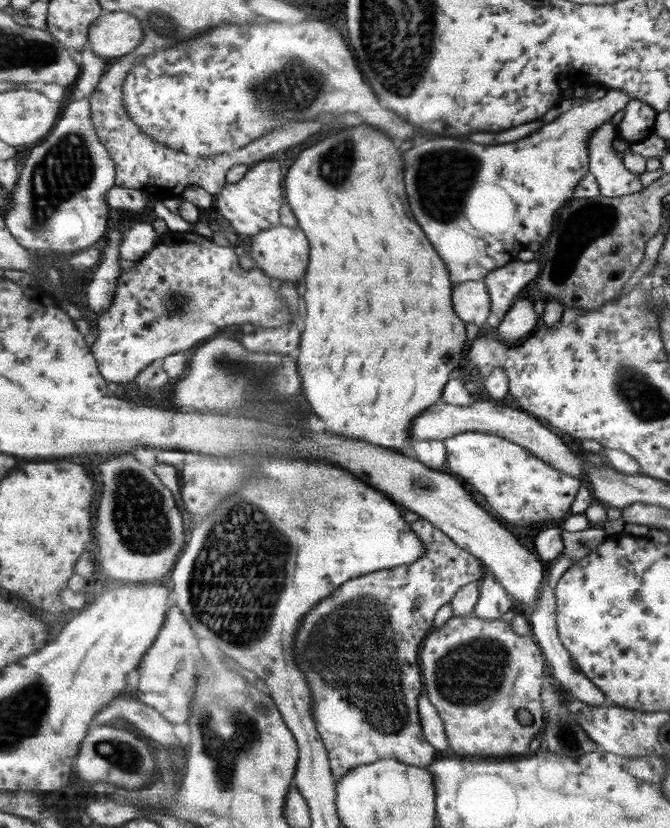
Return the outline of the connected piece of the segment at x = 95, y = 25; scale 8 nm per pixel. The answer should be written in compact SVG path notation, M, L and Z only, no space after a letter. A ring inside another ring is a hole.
M103 10L102 14L89 26L88 40L91 51L98 56L114 60L116 57L124 56L136 48L143 37L142 25L137 18L122 11Z

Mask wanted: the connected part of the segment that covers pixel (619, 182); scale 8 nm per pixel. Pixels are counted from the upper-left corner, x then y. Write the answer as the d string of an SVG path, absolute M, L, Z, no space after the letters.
M609 120L596 128L588 141L589 171L596 177L601 194L609 198L634 194L643 189L640 174L630 172L612 147L616 138L616 127Z

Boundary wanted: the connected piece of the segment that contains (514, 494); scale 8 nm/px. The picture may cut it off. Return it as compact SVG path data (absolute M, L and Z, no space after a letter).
M478 431L455 434L453 437L444 439L443 443L447 454L445 470L454 472L456 476L459 476L460 481L465 480L468 484L472 484L506 522L527 526L540 520L560 520L570 514L569 508L578 494L581 480L542 462L519 444L514 444L501 436Z

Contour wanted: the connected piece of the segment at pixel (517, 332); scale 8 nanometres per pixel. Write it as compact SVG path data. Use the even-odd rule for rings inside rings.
M525 297L516 298L497 330L502 342L514 344L527 338L540 324L533 301Z

